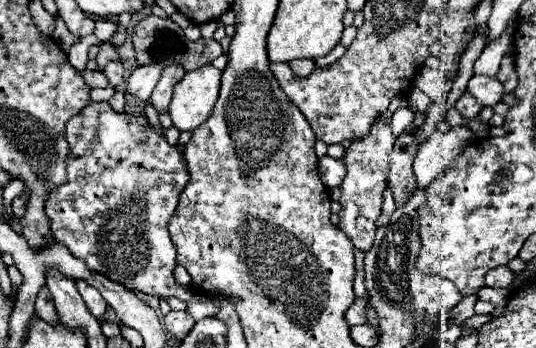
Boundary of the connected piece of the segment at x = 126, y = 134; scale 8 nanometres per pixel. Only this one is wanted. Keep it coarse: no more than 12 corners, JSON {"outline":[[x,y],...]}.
{"outline":[[90,101],[66,125],[56,241],[132,291],[188,301],[170,241],[178,147]]}

